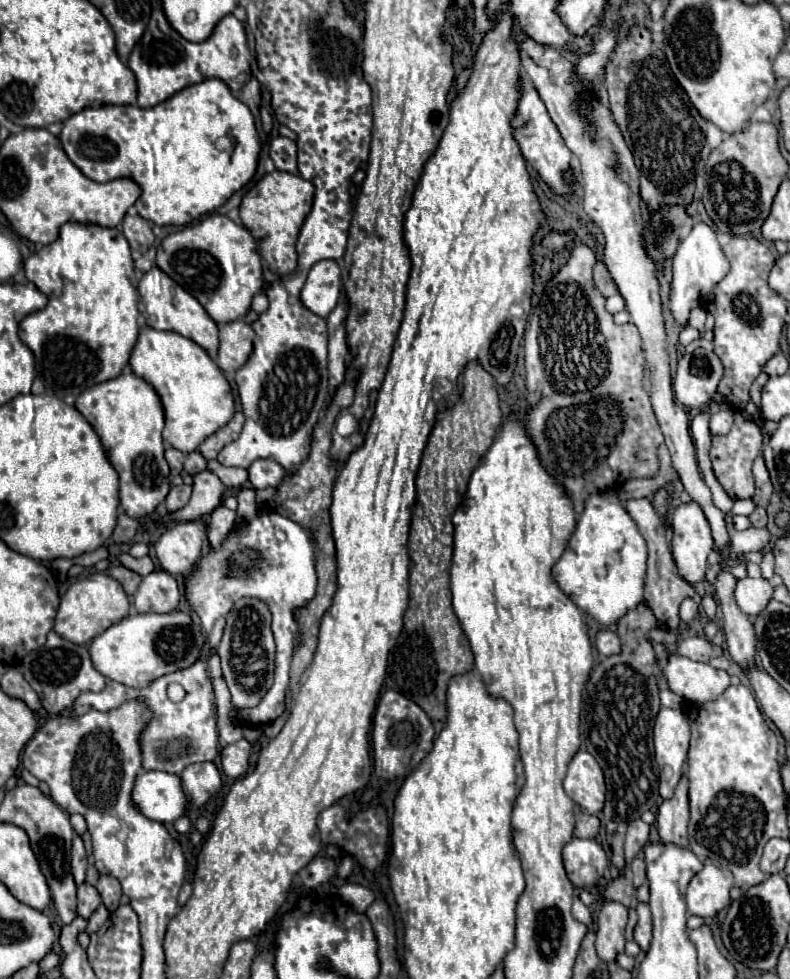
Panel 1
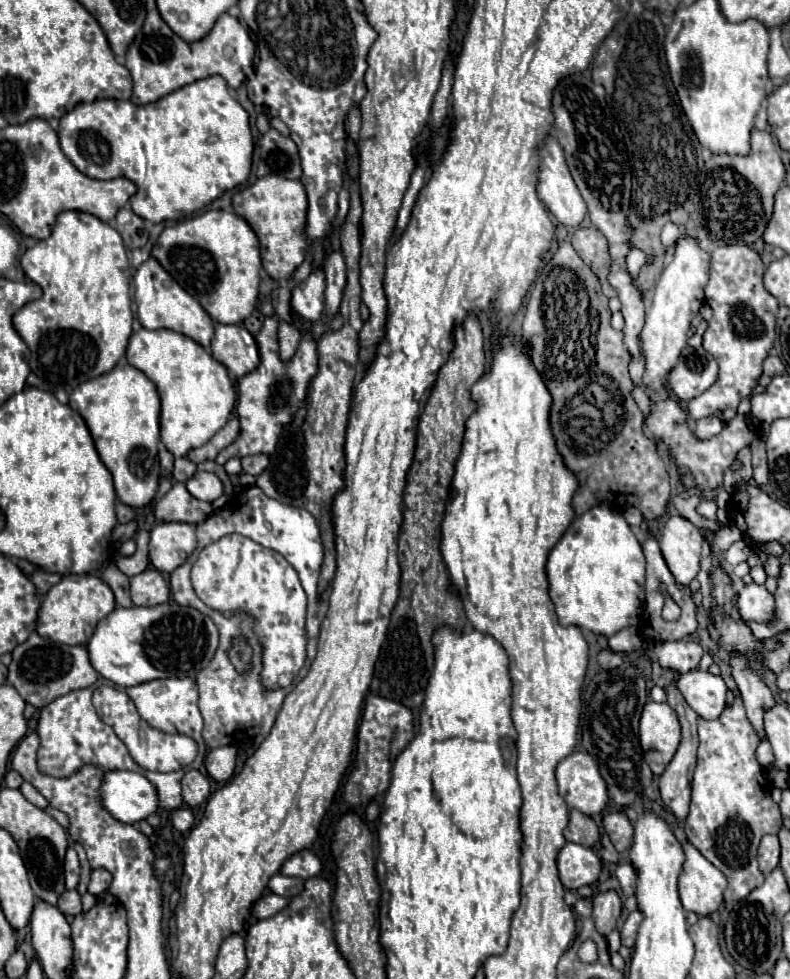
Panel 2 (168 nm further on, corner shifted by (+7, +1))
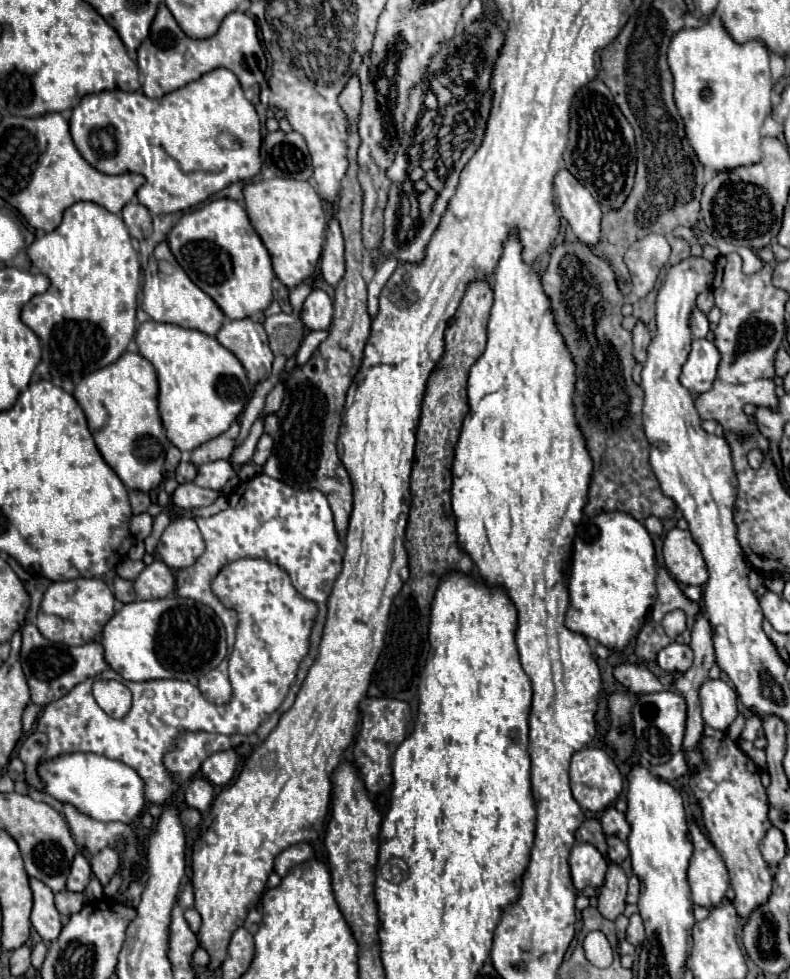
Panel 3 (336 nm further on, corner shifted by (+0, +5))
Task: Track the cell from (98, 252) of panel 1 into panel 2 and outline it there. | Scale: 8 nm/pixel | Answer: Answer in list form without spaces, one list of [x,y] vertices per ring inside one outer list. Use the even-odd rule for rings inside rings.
[[[79,210],[61,212],[51,236],[47,240],[39,240],[21,256],[21,268],[43,288],[43,296],[39,300],[27,302],[13,316],[15,330],[31,350],[31,370],[51,388],[63,388],[67,394],[81,382],[111,370],[125,354],[133,324],[129,260],[119,232],[93,214]]]

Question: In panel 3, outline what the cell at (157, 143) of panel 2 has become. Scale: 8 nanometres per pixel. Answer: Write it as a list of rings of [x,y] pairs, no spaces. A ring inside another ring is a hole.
[[[216,68],[160,100],[150,100],[140,90],[88,94],[72,110],[70,132],[82,158],[96,170],[142,174],[146,184],[136,195],[152,214],[198,206],[232,182],[254,178],[262,164],[258,114],[244,98],[236,74],[226,68]]]

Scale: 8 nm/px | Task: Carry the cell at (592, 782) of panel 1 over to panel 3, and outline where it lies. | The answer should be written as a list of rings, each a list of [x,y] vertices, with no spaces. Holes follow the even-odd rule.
[[[584,748],[572,756],[570,762],[570,788],[574,800],[590,812],[604,812],[608,806],[614,804],[618,794],[622,792],[624,780],[612,758],[600,748]]]

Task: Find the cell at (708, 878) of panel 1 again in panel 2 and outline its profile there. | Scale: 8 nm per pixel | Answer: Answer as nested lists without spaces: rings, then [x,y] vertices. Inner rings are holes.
[[[687,840],[683,842],[683,850],[685,850],[685,866],[683,872],[679,876],[679,896],[683,902],[685,910],[691,910],[699,916],[709,916],[711,912],[715,912],[721,902],[723,902],[723,892],[727,888],[727,878],[723,876],[721,870],[717,870],[693,844],[689,844]]]

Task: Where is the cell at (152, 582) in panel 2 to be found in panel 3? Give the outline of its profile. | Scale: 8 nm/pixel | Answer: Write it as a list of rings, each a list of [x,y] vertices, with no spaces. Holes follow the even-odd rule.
[[[154,560],[134,580],[134,590],[142,600],[166,598],[170,592],[174,592],[174,574],[162,560]]]

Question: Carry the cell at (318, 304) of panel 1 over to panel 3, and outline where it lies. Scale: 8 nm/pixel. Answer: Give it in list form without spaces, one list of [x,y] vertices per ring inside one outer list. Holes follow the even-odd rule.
[[[314,288],[304,300],[300,318],[308,330],[322,330],[330,326],[332,314],[334,314],[334,306],[330,296],[324,290]]]

